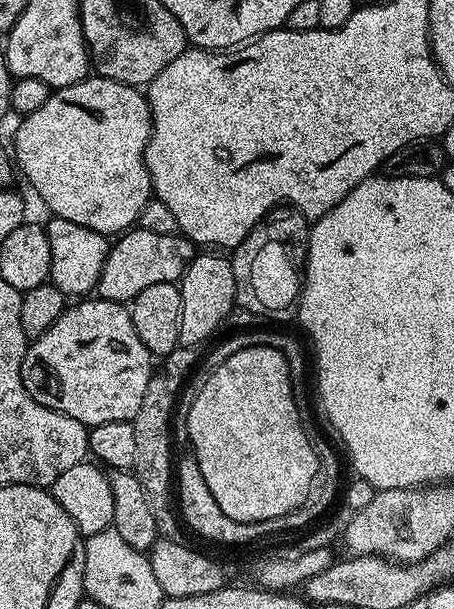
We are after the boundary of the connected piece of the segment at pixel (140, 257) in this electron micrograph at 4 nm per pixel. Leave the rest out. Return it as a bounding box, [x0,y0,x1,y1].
[97,228,195,303]

